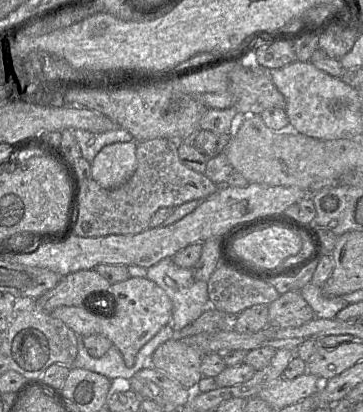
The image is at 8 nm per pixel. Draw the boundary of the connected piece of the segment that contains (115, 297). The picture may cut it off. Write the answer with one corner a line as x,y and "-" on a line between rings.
129,277
127,280
110,285
107,292
99,291
99,294
103,293
108,293
109,297
97,296
95,300
96,307
100,302
107,303
106,308
99,309
98,314
101,314
101,317
95,315
95,310
94,314
88,310
82,311
81,306
61,306
50,314
65,323
78,337
94,334
106,337
121,352
126,366
132,367
139,350
161,328
171,322
172,302
162,288
146,277

